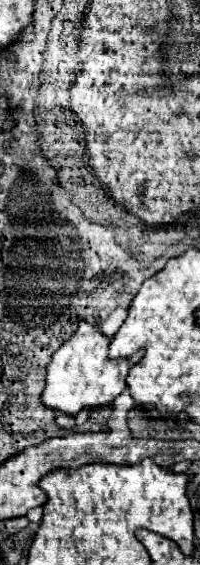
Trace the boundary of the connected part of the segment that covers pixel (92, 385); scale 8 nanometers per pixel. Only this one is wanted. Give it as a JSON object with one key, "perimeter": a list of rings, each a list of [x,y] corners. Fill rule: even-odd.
{"perimeter":[[[91,323],[91,327],[79,327],[73,337],[53,353],[53,361],[47,365],[47,387],[41,397],[43,405],[69,415],[77,415],[83,407],[113,403],[113,399],[125,387],[129,369],[143,357],[143,351],[137,351],[127,359],[111,359],[109,343],[111,339],[99,329],[99,325]]]}

